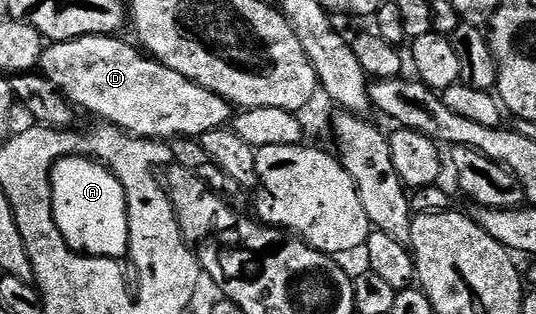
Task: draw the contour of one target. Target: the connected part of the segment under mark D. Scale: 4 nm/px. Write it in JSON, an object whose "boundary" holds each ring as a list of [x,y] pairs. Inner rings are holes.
{"boundary":[[[89,36],[88,38],[75,38],[71,42],[57,42],[48,45],[43,51],[43,60],[41,63],[41,73],[54,86],[59,89],[60,94],[71,103],[72,106],[80,111],[88,110],[91,114],[96,114],[96,119],[102,120],[104,123],[113,125],[119,130],[123,130],[127,134],[131,134],[134,138],[149,138],[152,140],[174,140],[177,138],[194,138],[196,140],[205,132],[213,132],[214,130],[222,130],[232,121],[233,107],[230,102],[227,102],[221,96],[217,96],[213,92],[209,92],[205,88],[201,88],[193,80],[189,80],[185,76],[181,76],[181,72],[173,72],[167,66],[162,66],[160,62],[156,62],[154,58],[146,53],[134,50],[127,42],[122,42],[122,37],[119,36]]]}

